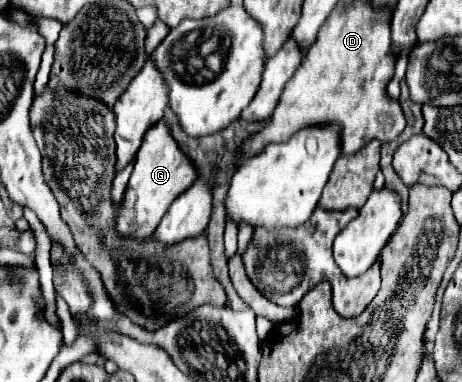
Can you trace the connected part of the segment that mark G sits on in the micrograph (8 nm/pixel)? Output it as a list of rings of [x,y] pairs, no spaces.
[[[159,119],[153,127],[147,129],[143,143],[137,151],[137,163],[117,215],[117,231],[123,237],[137,237],[137,239],[151,235],[157,229],[169,205],[175,201],[175,197],[185,189],[189,189],[197,177],[199,173],[193,161],[179,149],[167,121]]]

